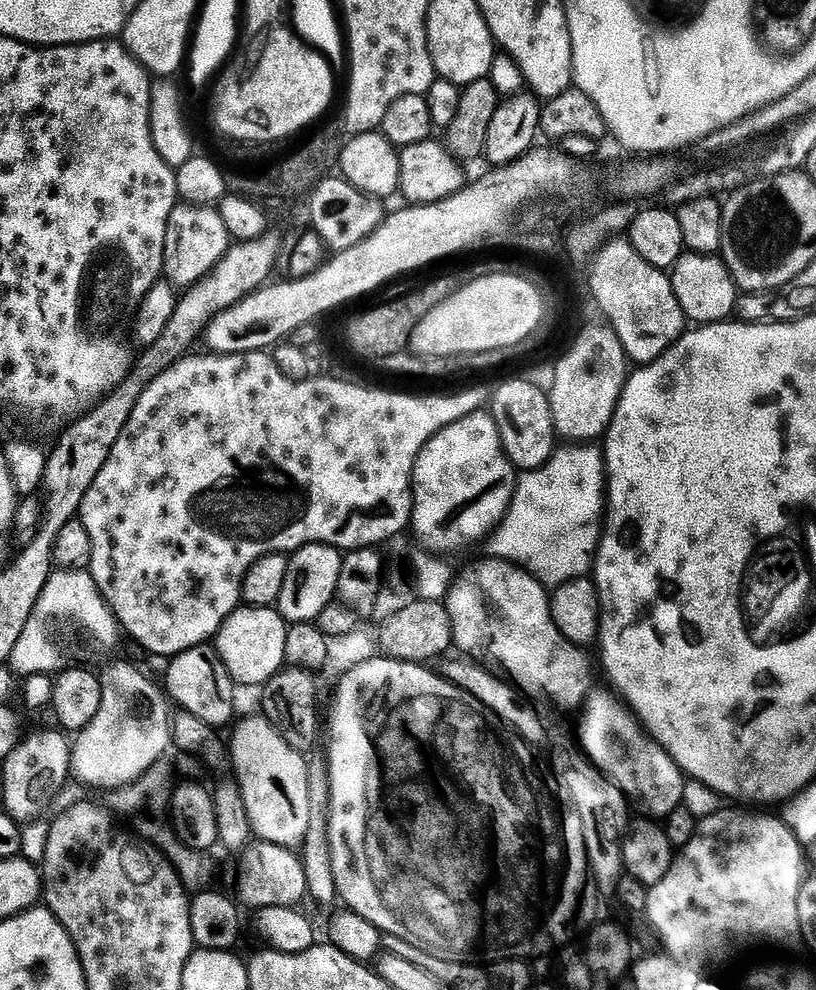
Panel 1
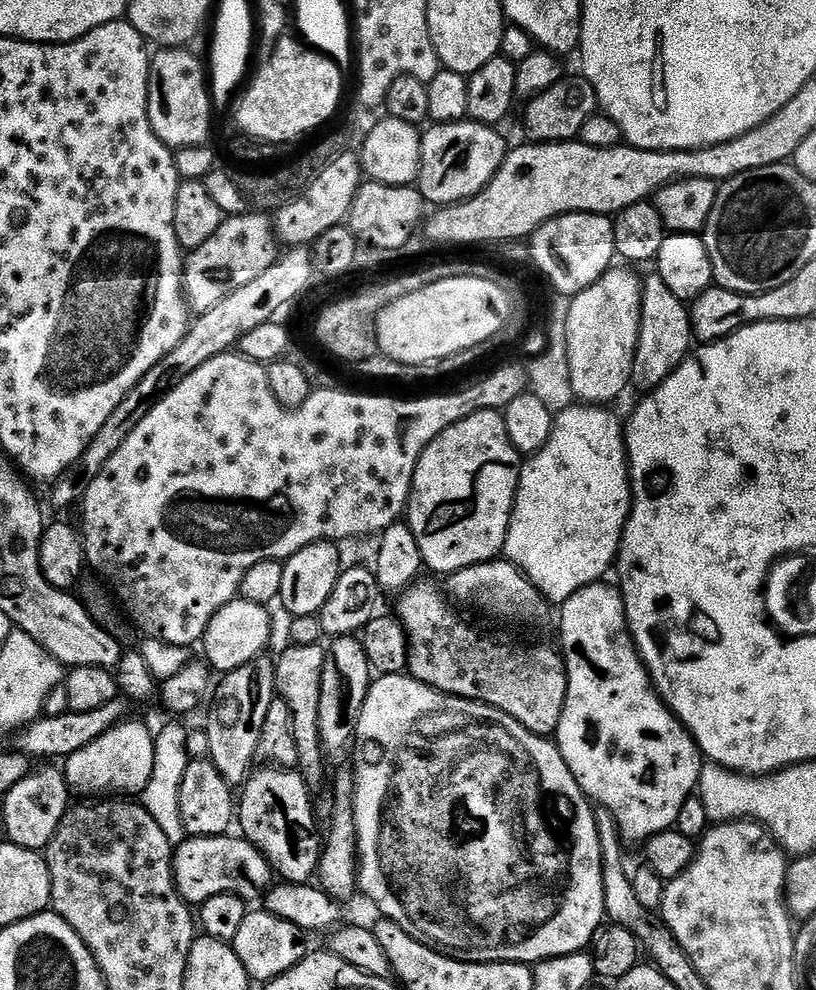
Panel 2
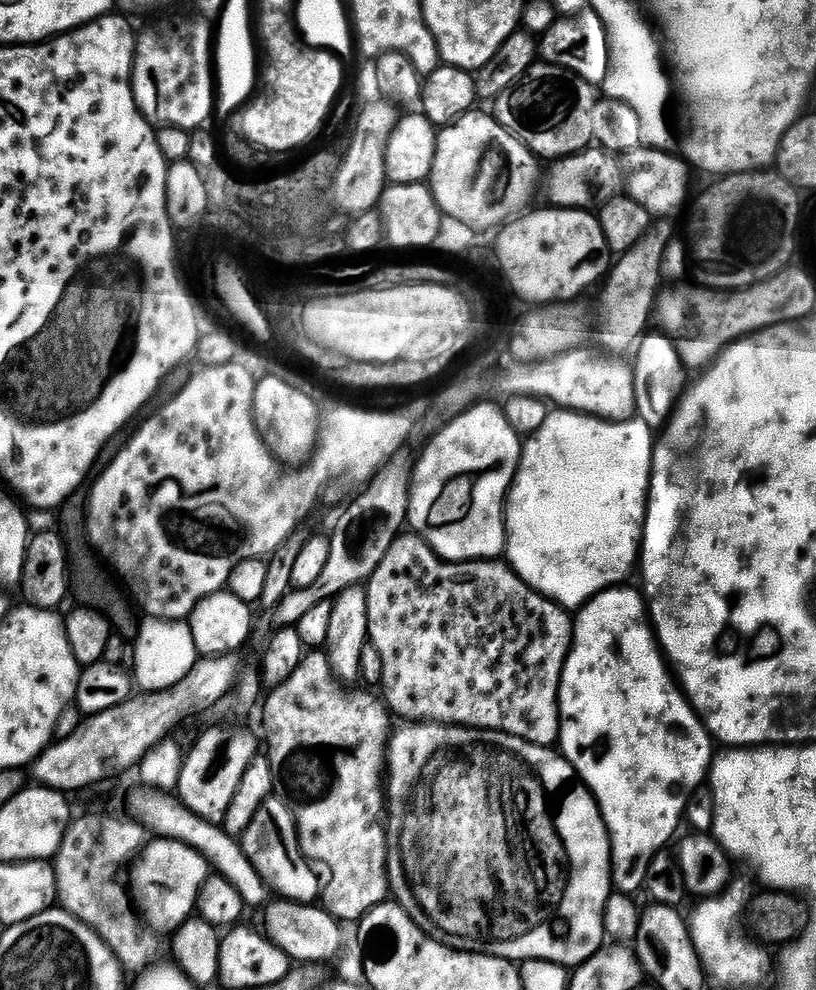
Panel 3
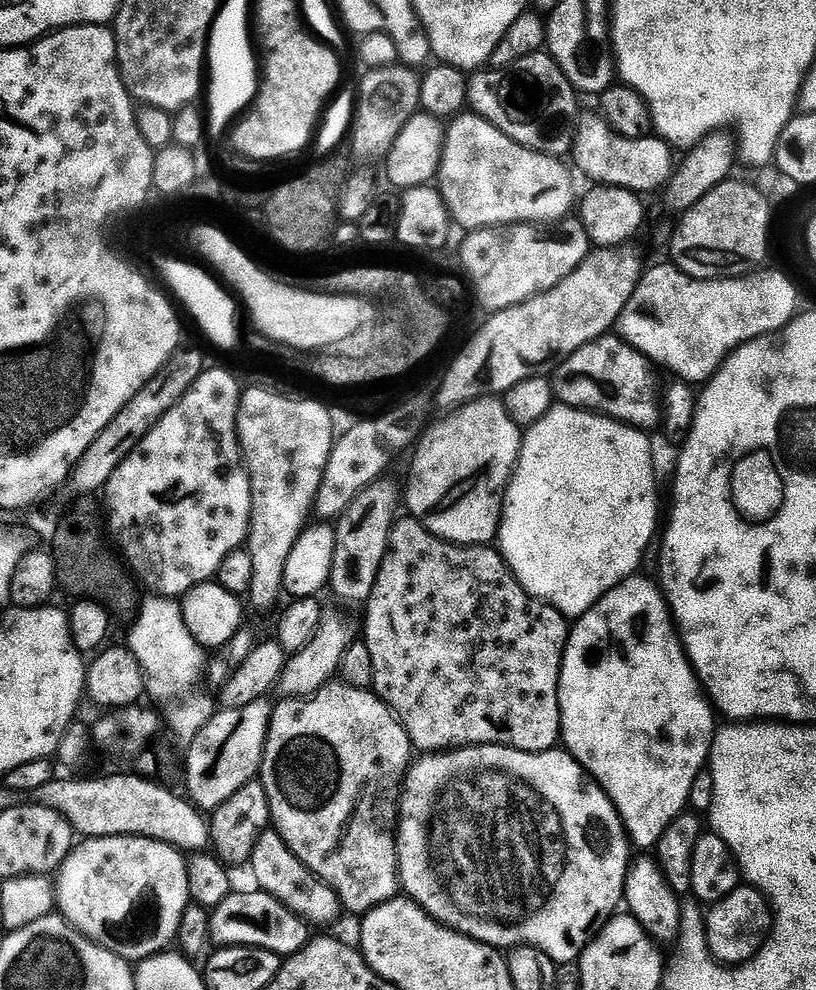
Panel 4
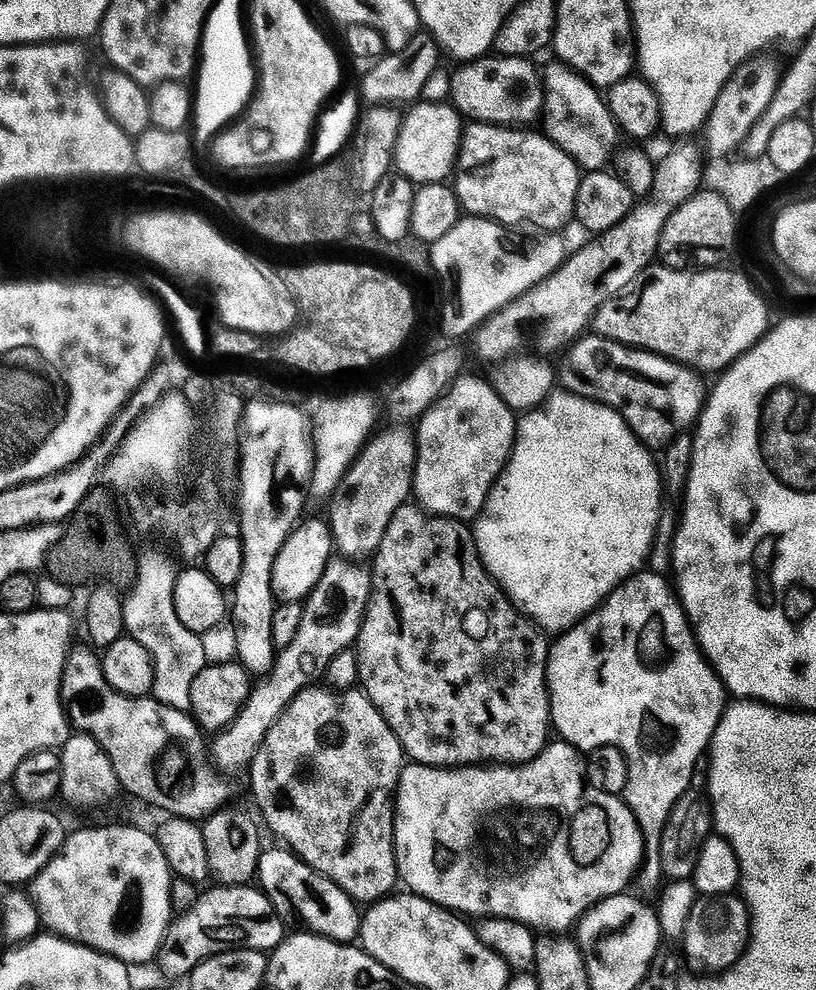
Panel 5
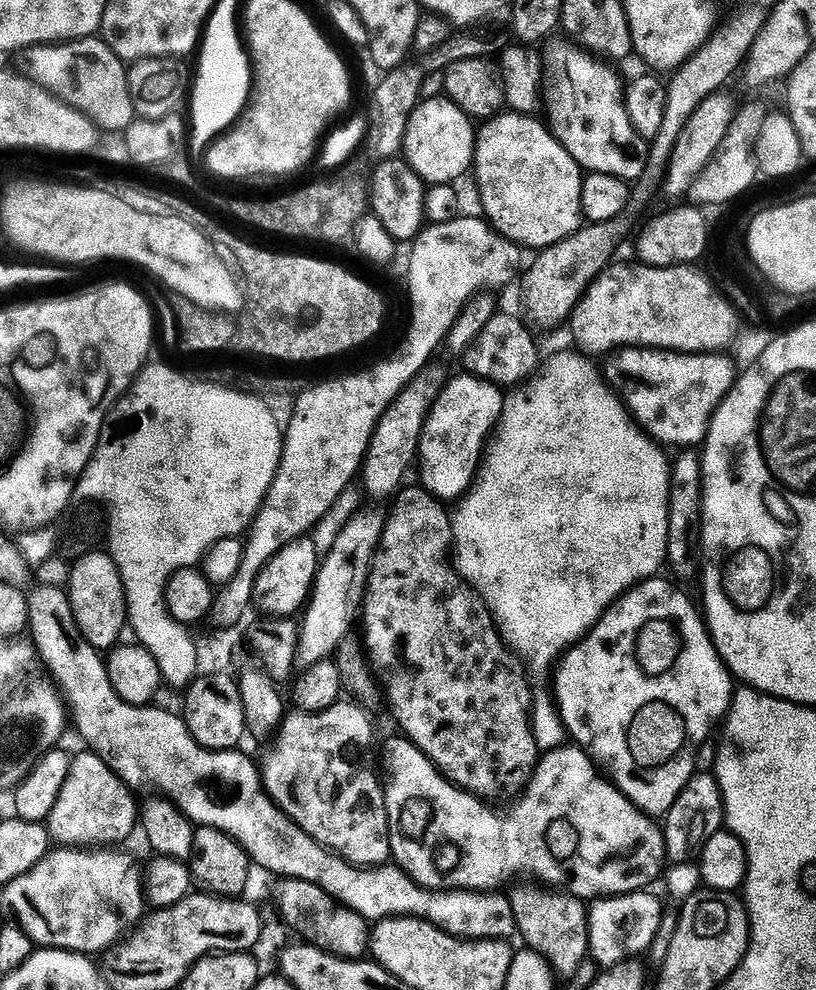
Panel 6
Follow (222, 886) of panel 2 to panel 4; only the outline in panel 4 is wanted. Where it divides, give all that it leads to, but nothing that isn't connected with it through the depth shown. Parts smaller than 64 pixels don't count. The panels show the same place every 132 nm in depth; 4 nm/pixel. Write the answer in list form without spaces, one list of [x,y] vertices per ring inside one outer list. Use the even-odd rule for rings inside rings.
[[[145,836],[81,839],[55,873],[54,887],[59,915],[89,940],[129,962],[149,960],[151,956],[165,951],[175,941],[182,914],[190,907],[188,860],[185,853]]]

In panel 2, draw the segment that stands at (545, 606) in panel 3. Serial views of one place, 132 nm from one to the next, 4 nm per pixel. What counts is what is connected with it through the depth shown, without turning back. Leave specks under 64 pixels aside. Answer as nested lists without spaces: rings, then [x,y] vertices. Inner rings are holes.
[[[424,578],[409,584],[399,593],[398,599],[400,601],[396,604],[394,616],[407,636],[407,675],[439,692],[466,698],[476,704],[489,704],[502,714],[514,718],[514,722],[526,726],[526,730],[536,736],[555,737],[568,685],[564,657],[555,647],[547,648],[544,644],[496,644],[492,636],[479,636],[470,625],[460,624],[460,616],[455,612],[457,609],[449,603],[445,593],[441,589],[439,592]]]

